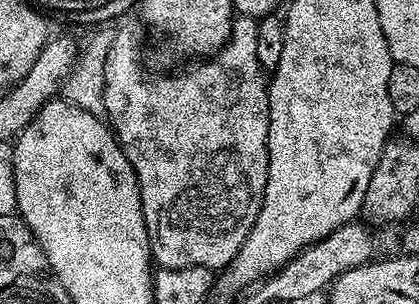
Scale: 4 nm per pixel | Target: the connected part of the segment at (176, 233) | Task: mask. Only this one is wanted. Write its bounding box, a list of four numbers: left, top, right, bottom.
[102,16,270,269]

